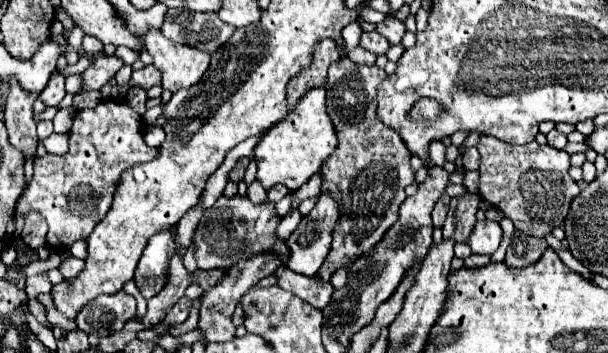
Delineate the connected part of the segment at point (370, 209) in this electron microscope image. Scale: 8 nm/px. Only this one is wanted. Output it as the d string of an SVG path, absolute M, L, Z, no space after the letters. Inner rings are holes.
M347 56L337 60L337 64L329 66L329 76L327 76L327 114L333 120L339 144L333 150L333 154L329 156L329 160L325 160L325 164L321 164L319 174L323 178L321 192L329 192L333 196L333 200L337 200L337 206L341 208L341 216L339 216L335 228L333 228L331 252L325 258L325 264L317 272L317 278L323 280L323 282L329 282L335 270L345 268L347 264L351 264L359 256L367 254L369 248L373 248L373 244L377 244L383 238L383 234L395 224L397 210L403 204L403 200L407 198L405 196L405 188L415 182L413 170L411 170L411 164L409 164L411 152L407 150L407 146L401 140L399 132L395 132L393 128L387 128L377 118L377 112L375 112L377 110L377 86L385 78L387 78L387 74L385 74L383 68L359 66L359 64L353 64Z

